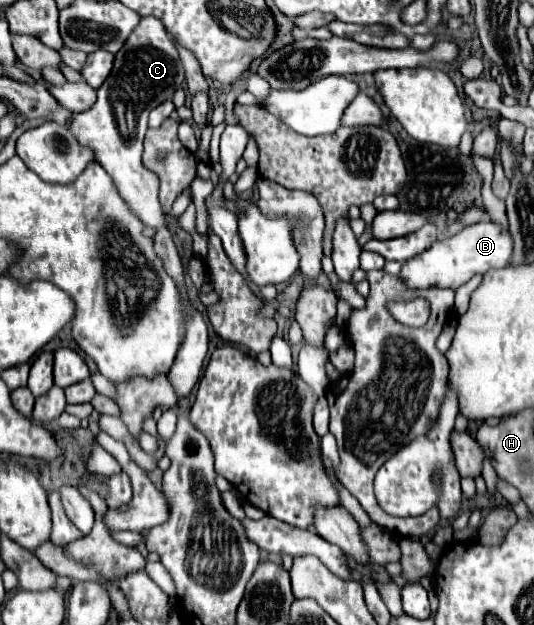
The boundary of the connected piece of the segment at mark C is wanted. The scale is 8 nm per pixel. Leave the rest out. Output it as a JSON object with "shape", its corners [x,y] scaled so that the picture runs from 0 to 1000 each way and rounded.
{"shape":[[[268,27],[264,37],[249,46],[249,56],[234,66],[227,82],[215,85],[212,114],[197,133],[182,142],[182,162],[152,181],[140,181],[125,206],[137,210],[152,235],[174,242],[178,258],[212,283],[227,315],[238,322],[242,334],[272,357],[294,366],[287,386],[294,408],[305,414],[313,437],[328,446],[339,472],[350,478],[343,453],[343,424],[331,408],[324,379],[309,360],[309,344],[301,338],[294,302],[294,280],[275,274],[264,261],[268,219],[275,210],[275,184],[283,174],[301,168],[309,158],[320,158],[324,149],[343,136],[343,107],[324,72],[324,62],[313,56],[305,37],[290,27]]]}

